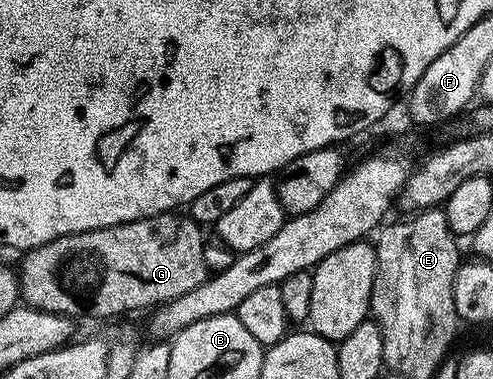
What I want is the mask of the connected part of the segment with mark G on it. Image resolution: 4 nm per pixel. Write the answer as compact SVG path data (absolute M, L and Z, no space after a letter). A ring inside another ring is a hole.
M163 214L161 216L151 216L149 220L133 220L127 224L117 224L111 228L97 228L87 232L73 232L67 236L56 238L44 246L36 246L25 253L20 267L20 296L29 307L39 308L45 312L55 312L57 316L68 316L79 318L78 316L110 316L106 318L118 318L121 312L134 312L137 308L153 309L160 304L167 304L170 300L180 298L188 294L188 290L196 290L208 278L206 267L204 266L204 250L206 244L202 240L203 229L188 214L174 216L178 214Z

